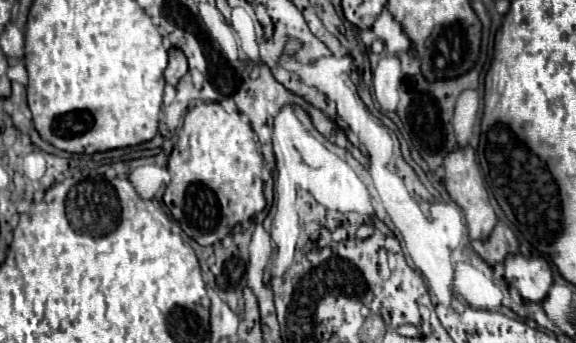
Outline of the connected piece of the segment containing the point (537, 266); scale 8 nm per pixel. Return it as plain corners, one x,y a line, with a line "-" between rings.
520,254
506,258
504,276
510,286
528,302
542,302
552,286
552,272
544,258
524,258

